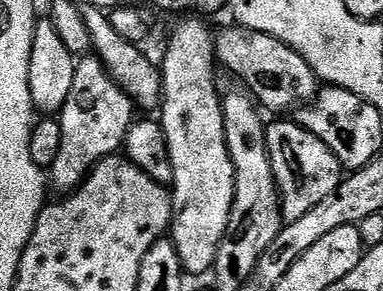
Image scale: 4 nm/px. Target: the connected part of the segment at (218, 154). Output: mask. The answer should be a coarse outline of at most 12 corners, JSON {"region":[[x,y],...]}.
{"region":[[198,16],[160,61],[168,231],[209,275],[234,203],[214,34]]}

